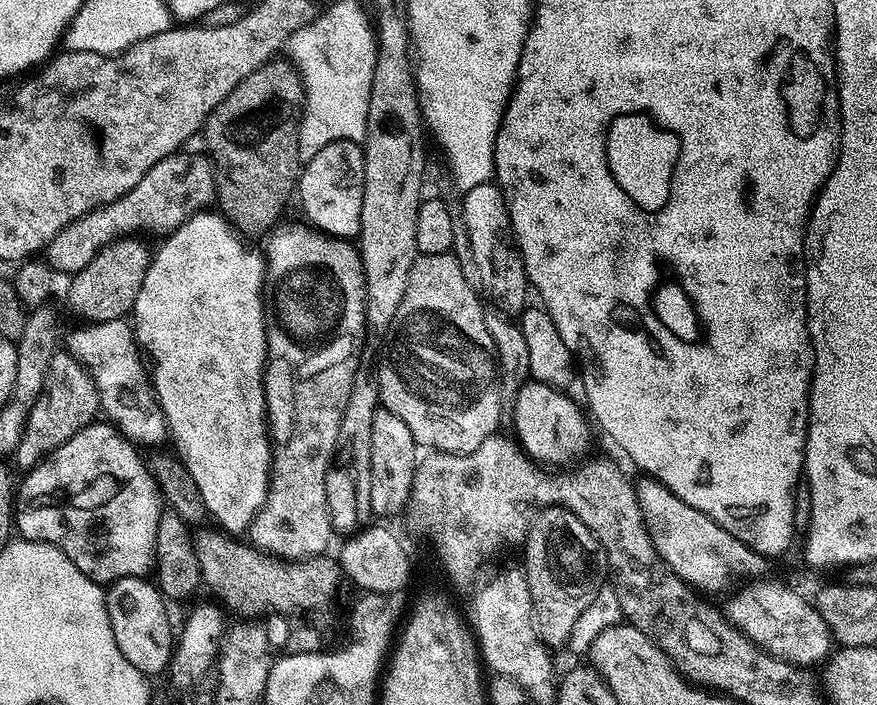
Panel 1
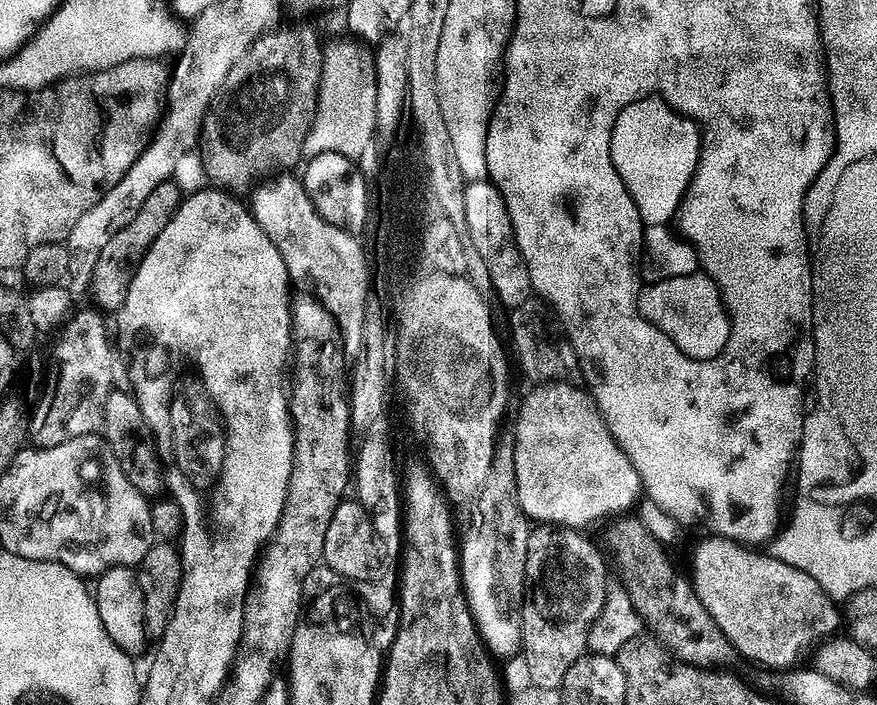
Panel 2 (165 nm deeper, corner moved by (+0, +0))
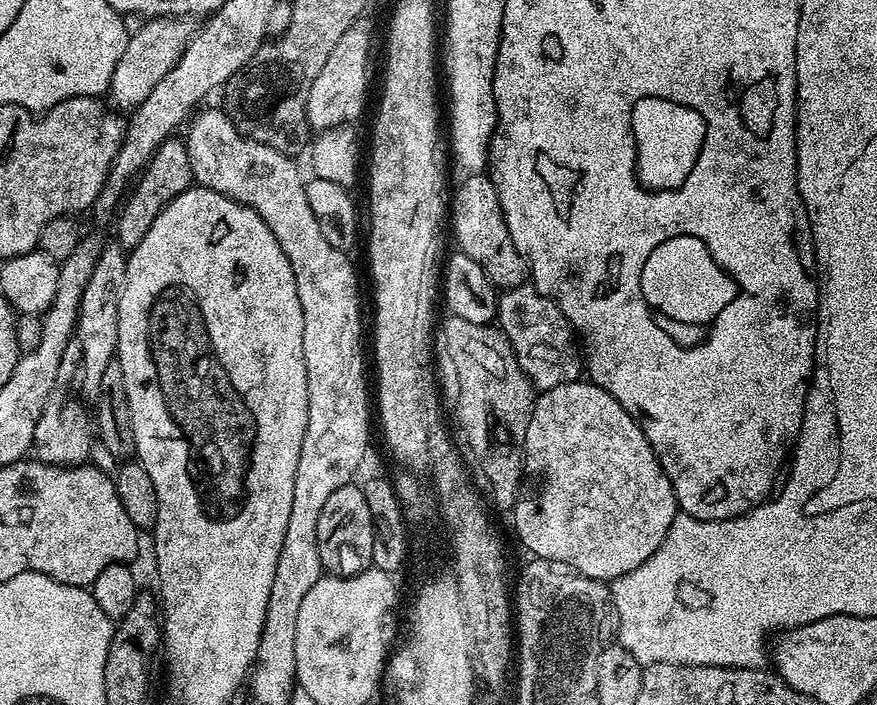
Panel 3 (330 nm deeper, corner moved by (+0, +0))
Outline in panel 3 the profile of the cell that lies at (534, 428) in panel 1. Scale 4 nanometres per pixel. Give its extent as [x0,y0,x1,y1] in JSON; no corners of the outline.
[510,379,678,582]

